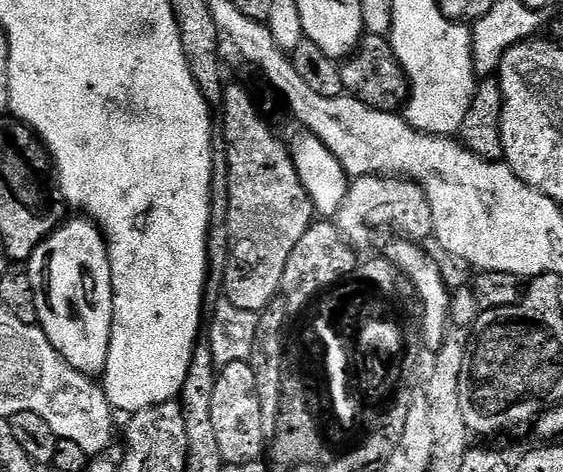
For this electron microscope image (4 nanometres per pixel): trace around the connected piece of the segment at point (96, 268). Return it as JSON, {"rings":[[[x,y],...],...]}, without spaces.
{"rings":[[[84,216],[65,221],[54,233],[36,245],[36,250],[26,263],[26,273],[34,284],[34,300],[38,308],[36,321],[50,344],[59,352],[66,364],[89,376],[103,375],[110,352],[112,335],[112,273],[108,259],[108,243],[97,223]]]}

